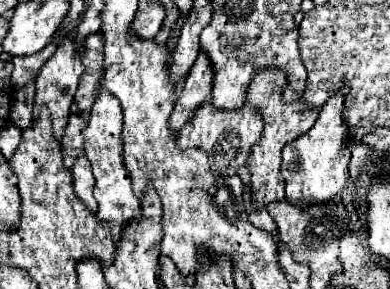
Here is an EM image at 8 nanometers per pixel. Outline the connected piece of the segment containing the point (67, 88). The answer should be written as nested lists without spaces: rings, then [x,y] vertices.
[[[71,36],[63,38],[61,44],[57,46],[57,52],[43,64],[39,76],[37,76],[37,94],[35,94],[35,110],[33,116],[39,114],[41,106],[47,106],[51,112],[51,122],[53,122],[53,132],[55,138],[61,140],[63,138],[63,130],[67,126],[67,118],[69,118],[69,106],[73,102],[75,90],[77,90],[77,80],[83,74],[85,66],[81,62],[81,56],[75,52],[75,42]]]

